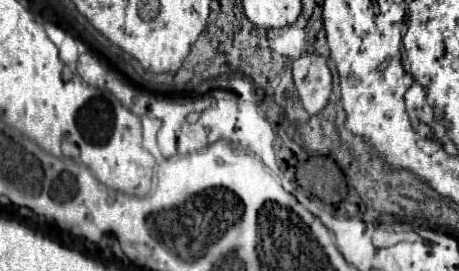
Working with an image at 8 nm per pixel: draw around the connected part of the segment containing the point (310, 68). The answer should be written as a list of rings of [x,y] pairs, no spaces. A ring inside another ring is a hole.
[[[305,52],[293,62],[293,80],[303,108],[313,116],[321,114],[329,104],[329,94],[333,90],[333,74],[327,60],[321,54]]]

